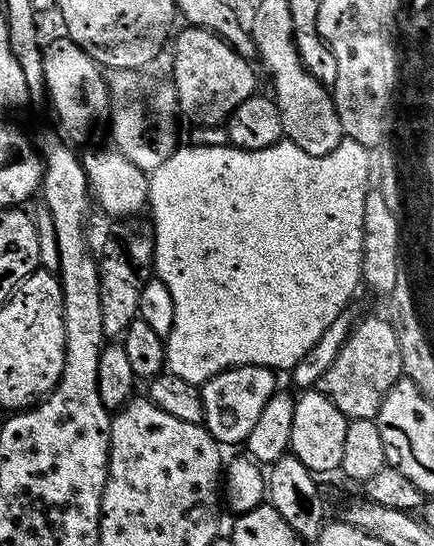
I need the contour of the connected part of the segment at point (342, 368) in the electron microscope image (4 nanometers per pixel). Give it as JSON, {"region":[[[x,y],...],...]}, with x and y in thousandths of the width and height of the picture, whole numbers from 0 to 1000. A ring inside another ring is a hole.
{"region":[[[894,581],[841,582],[816,595],[795,619],[790,637],[772,652],[772,659],[742,689],[735,712],[751,722],[806,769],[816,766],[866,767],[873,740],[882,740],[882,725],[929,690],[924,676],[924,647],[919,645],[919,615],[910,615],[910,601]]]}

